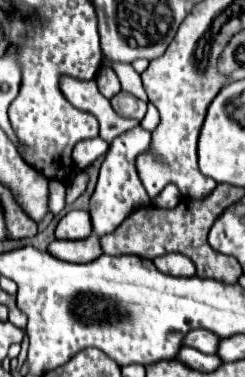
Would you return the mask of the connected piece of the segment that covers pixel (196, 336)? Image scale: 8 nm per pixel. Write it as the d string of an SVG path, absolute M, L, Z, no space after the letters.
M193 330L193 332L187 332L187 336L183 338L183 346L189 346L189 348L195 348L199 352L205 352L205 354L213 354L217 350L217 344L219 344L219 336L213 336L213 332L205 332L205 330Z

